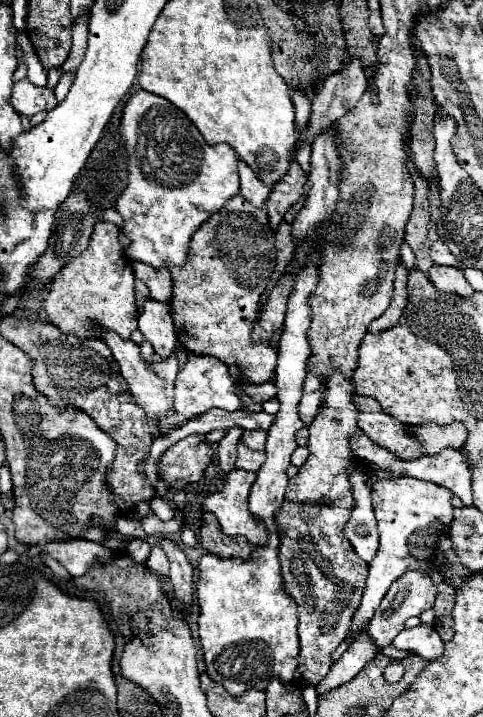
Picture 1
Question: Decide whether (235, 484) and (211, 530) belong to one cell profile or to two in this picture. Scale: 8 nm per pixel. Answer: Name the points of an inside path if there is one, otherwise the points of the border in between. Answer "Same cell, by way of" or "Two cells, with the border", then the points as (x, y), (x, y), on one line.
Two cells, with the border (208, 493), (207, 499), (204, 501), (204, 509), (212, 512), (217, 517), (221, 528), (227, 536), (244, 536), (247, 538), (249, 548), (253, 552)

